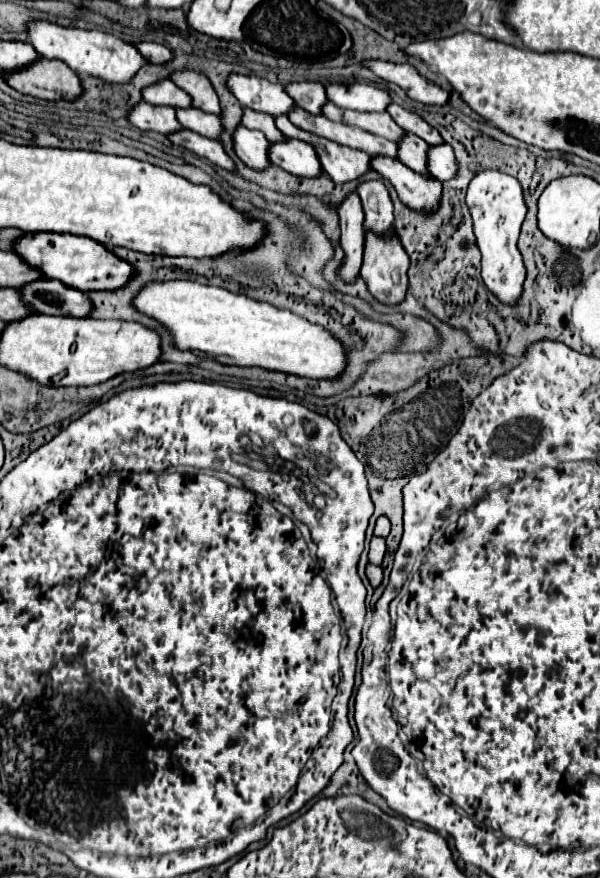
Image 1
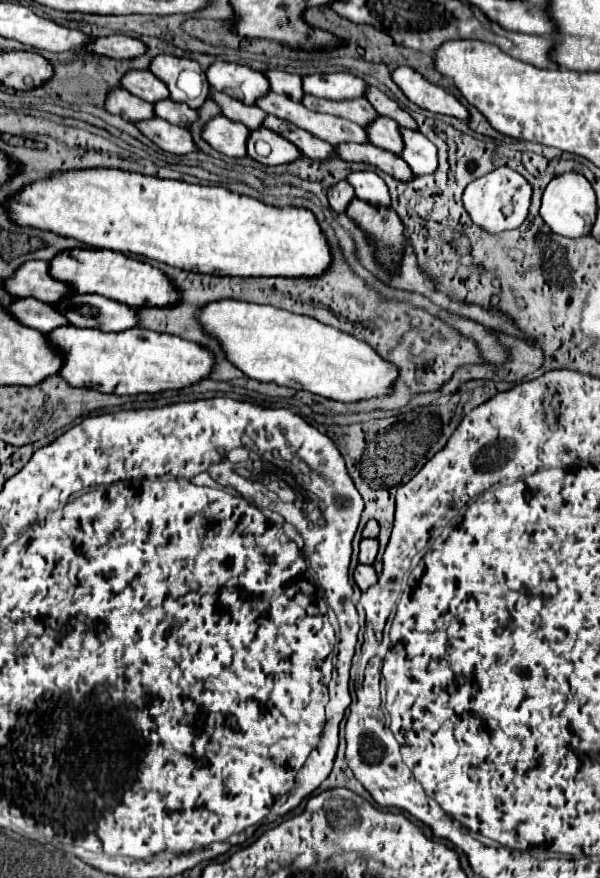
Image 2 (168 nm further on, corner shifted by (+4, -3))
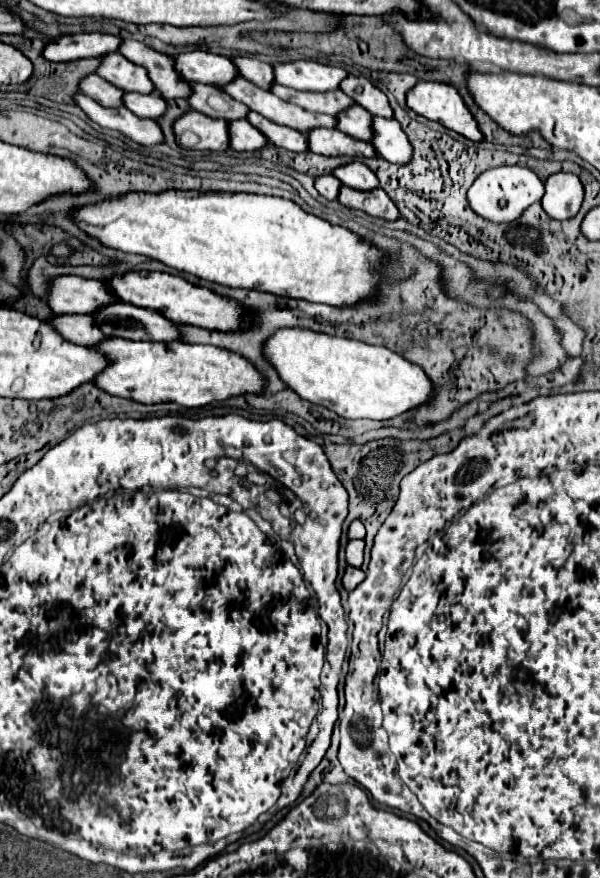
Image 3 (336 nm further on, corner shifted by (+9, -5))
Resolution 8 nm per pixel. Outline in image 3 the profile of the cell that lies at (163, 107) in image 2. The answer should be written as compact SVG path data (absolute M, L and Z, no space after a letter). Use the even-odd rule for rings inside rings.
M127 92L125 94L125 108L133 110L133 114L137 114L139 118L161 118L167 110L167 102L165 98L161 98L159 94L137 94L137 92Z

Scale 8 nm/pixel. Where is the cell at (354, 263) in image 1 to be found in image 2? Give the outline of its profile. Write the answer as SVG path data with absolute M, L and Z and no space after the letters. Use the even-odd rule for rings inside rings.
M340 180L328 188L328 202L334 212L344 212L348 208L348 202L352 200L352 196L354 196L354 190L346 180Z

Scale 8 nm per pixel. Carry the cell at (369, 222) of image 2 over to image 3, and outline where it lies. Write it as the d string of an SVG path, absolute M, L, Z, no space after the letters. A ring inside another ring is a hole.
M341 186L339 202L343 206L347 206L347 208L363 210L369 216L377 216L377 218L385 218L385 220L401 218L399 210L395 208L391 198L381 188L369 190L369 192L361 192L361 190L353 190L349 186Z

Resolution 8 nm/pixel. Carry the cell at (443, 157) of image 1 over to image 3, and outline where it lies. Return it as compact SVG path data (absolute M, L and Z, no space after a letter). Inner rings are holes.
M373 116L373 130L375 138L371 140L371 144L381 158L399 166L411 162L413 146L397 120L383 120L379 116Z

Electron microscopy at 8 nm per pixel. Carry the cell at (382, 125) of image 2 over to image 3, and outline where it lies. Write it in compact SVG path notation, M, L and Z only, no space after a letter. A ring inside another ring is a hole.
M351 106L351 110L343 112L337 116L339 120L339 130L345 132L347 136L355 138L355 140L363 140L363 142L369 142L373 138L373 128L371 128L371 120L373 116L361 108L361 106Z

